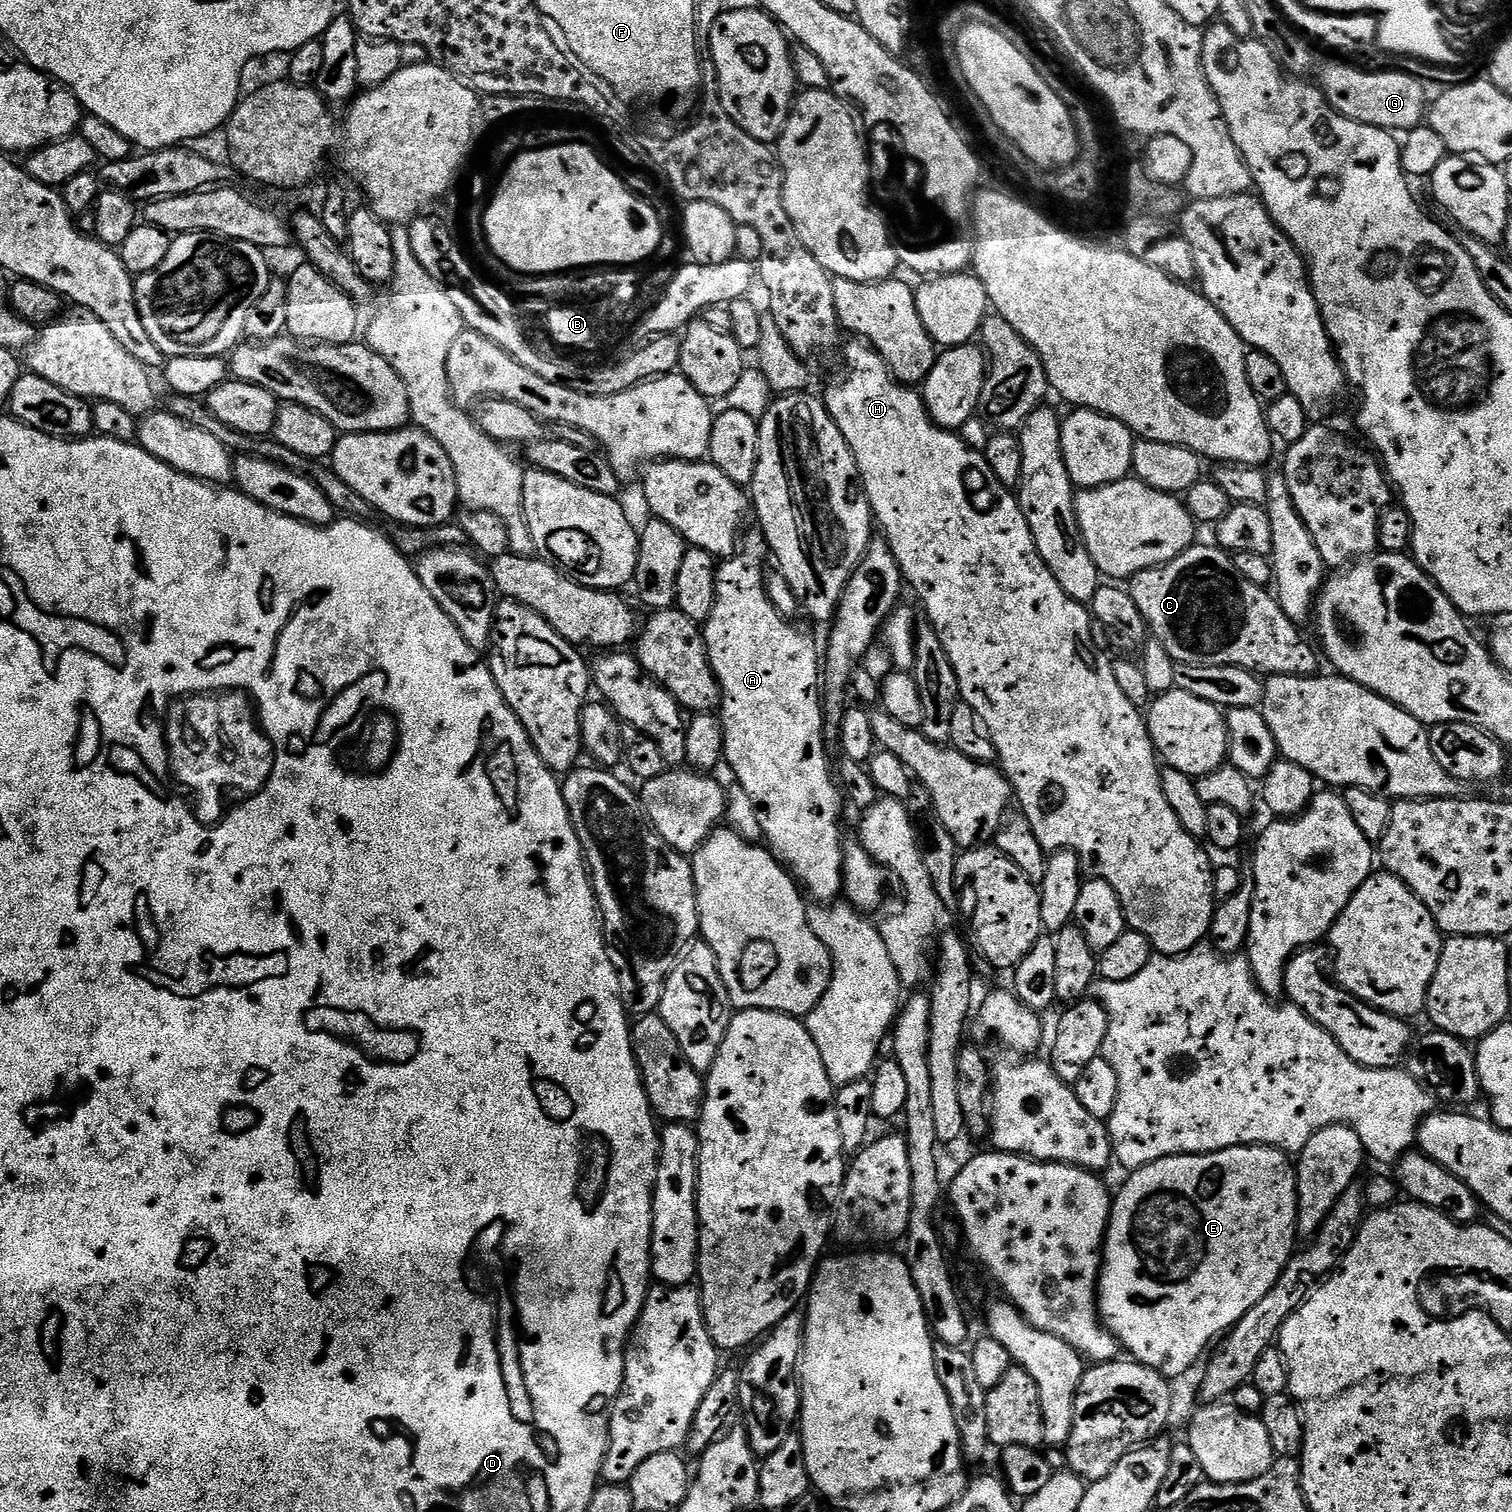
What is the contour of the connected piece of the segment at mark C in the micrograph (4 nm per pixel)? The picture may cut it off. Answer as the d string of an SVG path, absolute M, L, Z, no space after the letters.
M1201 542L1193 543L1192 547L1187 548L1185 552L1182 554L1178 554L1178 558L1174 558L1170 562L1166 562L1165 564L1157 564L1154 568L1147 568L1146 570L1142 570L1138 574L1134 574L1130 578L1130 583L1127 585L1128 593L1134 598L1134 602L1138 606L1138 610L1142 614L1142 618L1148 624L1148 631L1151 635L1156 639L1158 643L1162 646L1166 646L1166 652L1170 654L1170 658L1175 661L1176 664L1201 664L1202 666L1234 666L1235 668L1245 668L1248 672L1254 672L1259 674L1261 677L1267 678L1269 676L1314 676L1317 675L1321 671L1320 668L1320 660L1321 657L1318 655L1317 649L1314 647L1312 649L1312 644L1307 640L1306 637L1303 636L1301 625L1295 624L1290 618L1286 618L1286 614L1282 610L1282 606L1276 600L1275 595L1268 588L1259 588L1258 586L1254 586L1254 582L1250 582L1250 578L1242 578L1242 574L1238 570L1238 566L1234 566L1234 562L1232 561L1232 556L1229 553L1225 552L1223 548L1219 546L1213 546L1211 543L1208 544L1200 544Z

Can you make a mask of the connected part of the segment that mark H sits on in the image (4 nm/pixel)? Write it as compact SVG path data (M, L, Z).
M852 338L843 345L844 352L844 376L840 376L825 392L822 392L824 405L828 408L828 413L834 418L834 422L838 426L838 430L842 430L842 438L846 438L846 442L850 446L850 450L857 460L857 468L860 471L861 482L864 485L864 493L872 507L872 515L875 523L882 531L883 539L888 541L890 550L894 554L894 558L900 567L901 577L905 581L912 583L914 591L920 595L920 600L924 603L924 612L927 623L936 629L938 638L944 644L946 654L950 658L950 666L954 666L954 674L958 678L958 686L960 687L960 699L963 703L968 704L978 714L978 718L982 718L982 722L986 722L986 726L990 730L990 738L996 747L996 755L998 757L999 767L1005 776L1008 777L1008 783L1012 786L1015 803L1020 803L1019 811L1030 822L1030 826L1034 830L1034 838L1038 838L1038 842L1044 847L1045 853L1051 854L1061 850L1074 852L1080 859L1080 867L1089 877L1097 880L1105 880L1110 882L1110 886L1114 886L1114 890L1118 894L1118 898L1122 902L1122 910L1124 911L1124 923L1131 931L1141 932L1144 937L1151 942L1153 949L1162 956L1181 956L1184 952L1191 952L1197 944L1201 943L1212 931L1212 916L1216 913L1217 898L1215 894L1215 882L1213 880L1214 864L1208 861L1208 856L1204 853L1205 845L1201 843L1197 837L1190 835L1186 830L1182 830L1182 822L1178 822L1178 817L1174 814L1174 810L1170 810L1170 802L1166 802L1166 794L1162 794L1162 782L1160 781L1161 765L1158 763L1156 748L1152 745L1152 739L1148 733L1148 726L1145 717L1142 715L1141 709L1135 708L1134 705L1122 694L1122 689L1118 687L1118 681L1114 678L1114 670L1111 663L1100 661L1100 656L1096 653L1096 648L1092 645L1092 628L1094 629L1094 617L1085 605L1079 604L1074 598L1070 598L1062 590L1062 586L1058 586L1058 582L1054 578L1054 574L1050 574L1050 570L1046 566L1046 562L1038 554L1038 546L1034 542L1034 534L1030 530L1030 526L1024 517L1024 511L1020 509L1020 501L1010 491L1006 485L1002 483L994 474L994 470L990 470L988 459L985 458L983 451L971 448L964 441L963 435L957 434L955 431L939 428L930 418L928 407L924 405L923 395L919 391L913 390L909 385L901 384L899 380L893 376L890 369L886 366L886 362L877 352L872 349L871 344L860 338Z

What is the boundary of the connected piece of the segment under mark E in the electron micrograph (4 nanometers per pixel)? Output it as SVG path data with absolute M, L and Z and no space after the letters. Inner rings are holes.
M1247 1144L1241 1148L1227 1148L1195 1156L1167 1156L1135 1169L1129 1176L1132 1177L1121 1186L1120 1193L1115 1193L1112 1215L1108 1218L1108 1232L1104 1236L1098 1285L1098 1316L1108 1335L1113 1336L1121 1349L1137 1364L1145 1364L1169 1378L1184 1376L1195 1366L1196 1359L1203 1354L1204 1347L1212 1339L1215 1341L1227 1334L1240 1321L1242 1314L1246 1314L1246 1310L1258 1306L1258 1302L1270 1294L1274 1282L1278 1282L1282 1270L1294 1254L1298 1241L1296 1170L1289 1153L1281 1152L1279 1148L1264 1148L1261 1144Z

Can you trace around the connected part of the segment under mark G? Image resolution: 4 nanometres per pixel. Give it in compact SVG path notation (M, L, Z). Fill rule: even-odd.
M1328 64L1320 72L1318 87L1331 108L1375 128L1407 130L1416 127L1426 116L1424 88L1404 72L1363 72L1348 64Z

